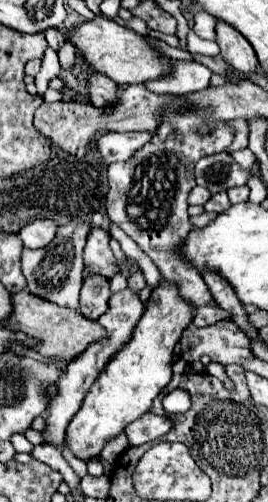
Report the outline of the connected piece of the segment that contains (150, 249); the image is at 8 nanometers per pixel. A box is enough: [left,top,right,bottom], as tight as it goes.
[107,112,233,308]

